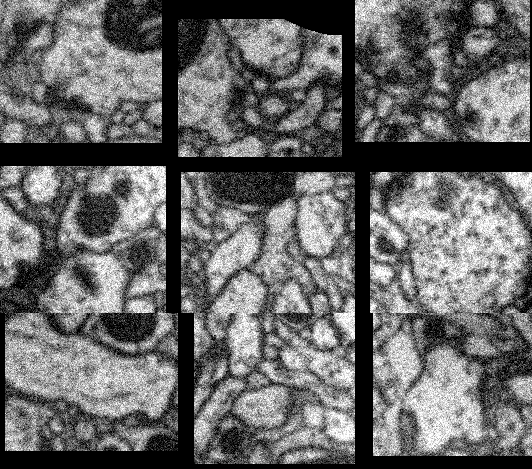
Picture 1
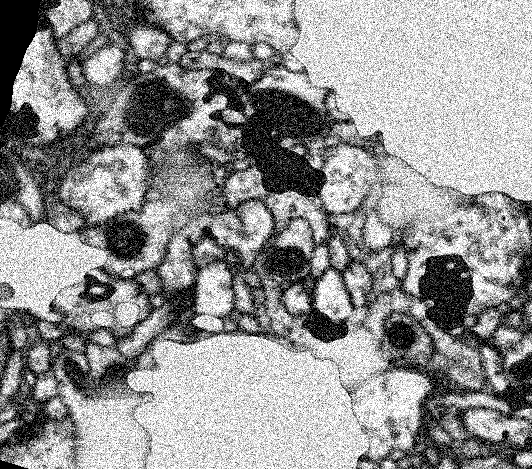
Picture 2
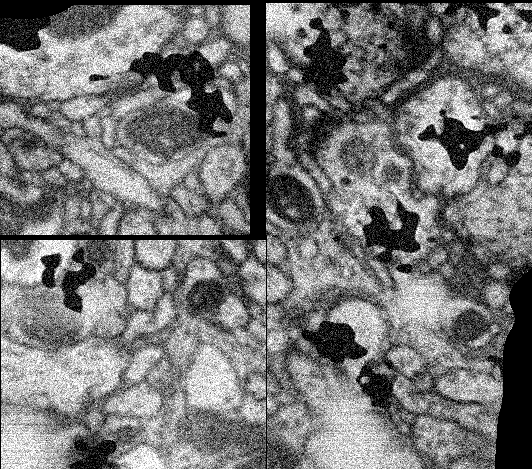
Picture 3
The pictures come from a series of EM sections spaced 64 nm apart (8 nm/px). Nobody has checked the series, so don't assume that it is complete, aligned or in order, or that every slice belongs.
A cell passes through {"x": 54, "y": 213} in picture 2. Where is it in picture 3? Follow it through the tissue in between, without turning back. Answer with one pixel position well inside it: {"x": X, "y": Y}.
{"x": 5, "y": 296}

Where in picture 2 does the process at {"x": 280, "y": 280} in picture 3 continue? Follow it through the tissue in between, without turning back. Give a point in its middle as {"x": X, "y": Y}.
{"x": 332, "y": 302}

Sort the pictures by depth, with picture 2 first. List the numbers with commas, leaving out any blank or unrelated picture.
2, 1, 3

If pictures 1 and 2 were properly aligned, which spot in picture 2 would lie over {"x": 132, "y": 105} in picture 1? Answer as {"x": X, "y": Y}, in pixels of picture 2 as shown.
{"x": 212, "y": 39}

